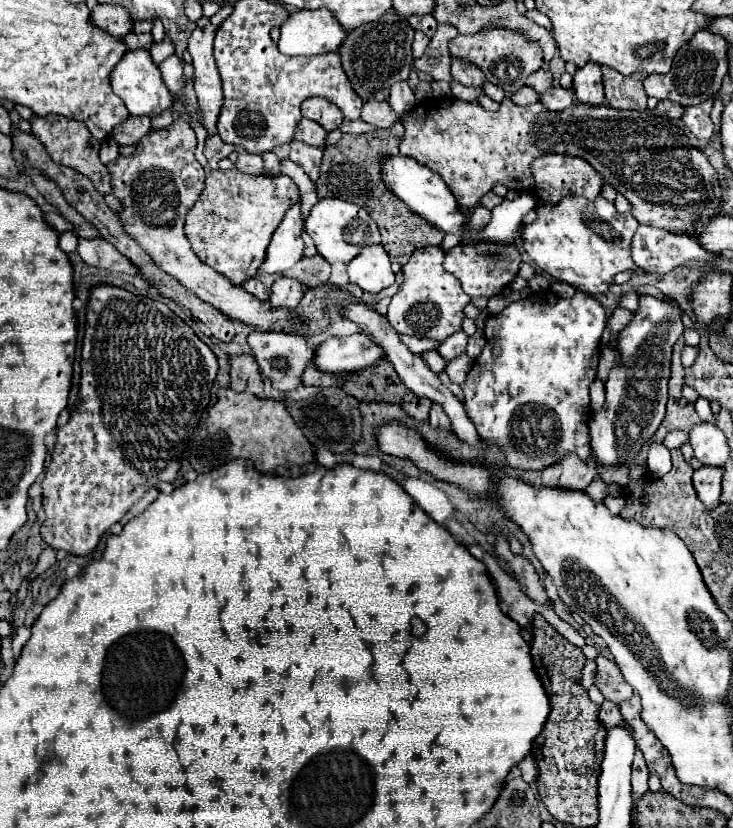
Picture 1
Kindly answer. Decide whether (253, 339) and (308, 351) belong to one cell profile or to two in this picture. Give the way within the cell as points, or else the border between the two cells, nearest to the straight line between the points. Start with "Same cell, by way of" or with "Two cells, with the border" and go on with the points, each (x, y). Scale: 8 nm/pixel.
Same cell, by way of (262, 353), (295, 344), (308, 352)

